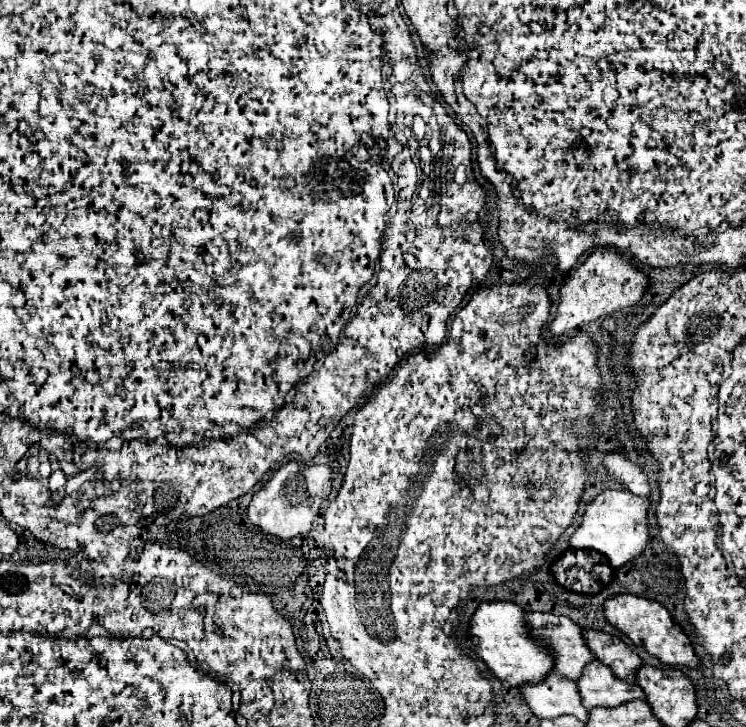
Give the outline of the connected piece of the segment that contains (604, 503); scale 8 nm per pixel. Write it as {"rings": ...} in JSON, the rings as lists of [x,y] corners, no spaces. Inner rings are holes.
{"rings":[[[605,490],[599,494],[591,504],[587,504],[587,512],[583,516],[583,524],[577,528],[577,532],[571,538],[573,548],[581,550],[597,550],[605,554],[613,568],[621,568],[647,548],[649,540],[649,524],[647,524],[647,512],[649,512],[649,498],[635,496],[627,490]]]}

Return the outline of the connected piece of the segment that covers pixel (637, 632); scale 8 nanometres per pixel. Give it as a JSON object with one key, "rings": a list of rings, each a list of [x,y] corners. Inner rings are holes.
{"rings":[[[621,594],[605,602],[605,618],[621,630],[625,636],[633,640],[633,644],[641,644],[649,654],[657,656],[665,666],[701,666],[689,636],[683,632],[683,628],[673,620],[669,610],[661,606],[655,600],[647,600],[633,594]]]}

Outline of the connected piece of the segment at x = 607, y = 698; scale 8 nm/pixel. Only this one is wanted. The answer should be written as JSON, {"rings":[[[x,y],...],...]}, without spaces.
{"rings":[[[593,662],[589,668],[585,668],[585,676],[577,682],[583,706],[587,710],[603,706],[603,708],[615,708],[625,702],[631,702],[635,698],[645,700],[645,692],[637,684],[629,684],[625,680],[619,680],[609,666],[603,662]]]}

